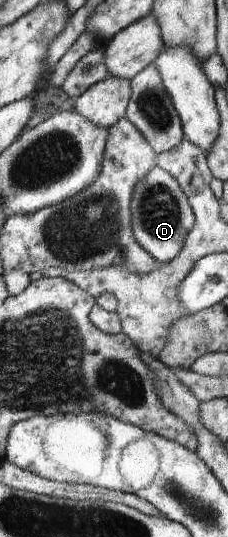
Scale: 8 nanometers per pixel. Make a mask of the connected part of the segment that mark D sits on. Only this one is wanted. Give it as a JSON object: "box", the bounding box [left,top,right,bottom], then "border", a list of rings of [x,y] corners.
{"box":[131,166,195,263],"border":[[[159,166],[153,167],[139,185],[135,185],[135,193],[131,199],[131,233],[135,241],[159,263],[173,261],[183,245],[191,229],[195,225],[195,215],[191,204],[175,177]]]}

